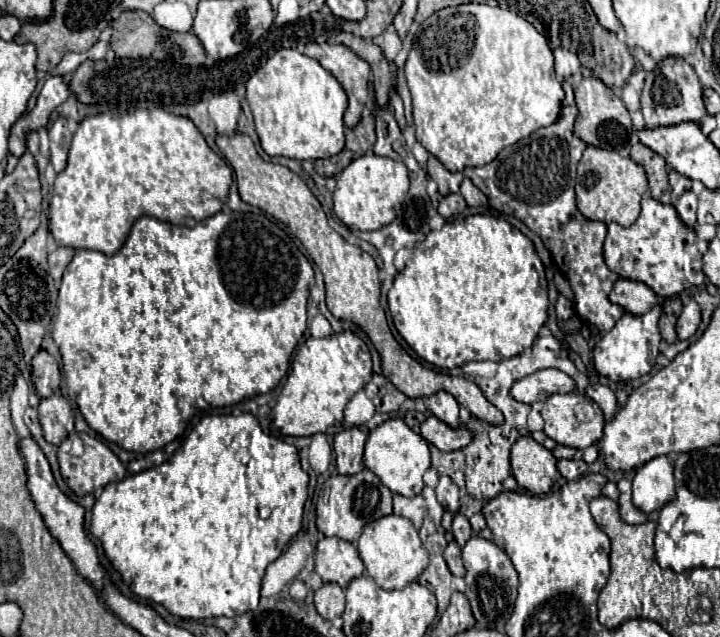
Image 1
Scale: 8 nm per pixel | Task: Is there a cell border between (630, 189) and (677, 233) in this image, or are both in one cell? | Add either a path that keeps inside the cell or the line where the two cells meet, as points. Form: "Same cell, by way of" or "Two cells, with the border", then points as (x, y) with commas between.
Two cells, with the border (607, 225), (616, 222), (625, 228), (632, 226), (641, 213), (640, 203), (642, 197), (648, 193)

